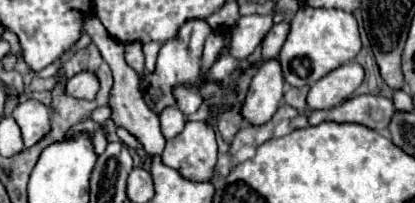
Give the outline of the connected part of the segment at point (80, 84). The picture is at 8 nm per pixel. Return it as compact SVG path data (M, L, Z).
M84 71L66 83L66 95L78 97L78 99L94 99L98 93L98 79L96 75Z

